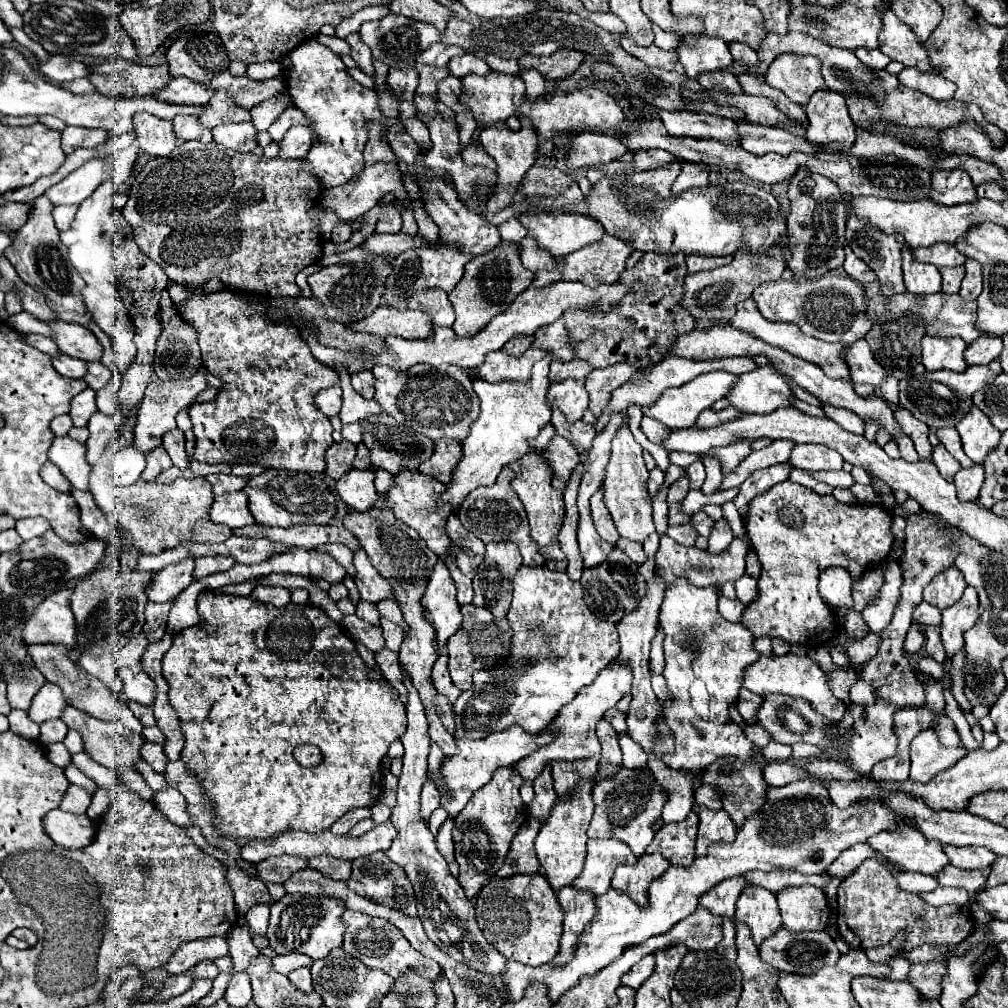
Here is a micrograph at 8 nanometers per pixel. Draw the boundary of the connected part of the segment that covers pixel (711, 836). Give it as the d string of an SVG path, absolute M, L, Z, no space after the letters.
M694 805L694 811L698 811L700 825L698 825L698 839L696 839L696 857L704 857L708 847L716 841L732 843L736 839L736 827L732 825L732 819L724 809L712 811L702 805Z

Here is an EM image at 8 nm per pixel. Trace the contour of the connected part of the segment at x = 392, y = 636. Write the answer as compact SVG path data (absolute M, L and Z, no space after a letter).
M382 617L382 625L380 627L382 627L384 639L386 639L386 647L392 649L394 653L398 653L402 641L404 641L404 631L396 623L392 623L392 621L384 619L384 617Z

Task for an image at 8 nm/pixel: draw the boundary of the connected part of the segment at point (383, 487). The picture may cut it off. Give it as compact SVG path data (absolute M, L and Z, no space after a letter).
M378 469L374 483L376 483L376 489L378 489L380 495L382 495L382 493L388 493L388 489L392 487L392 475L390 475L390 473L384 473L382 469Z

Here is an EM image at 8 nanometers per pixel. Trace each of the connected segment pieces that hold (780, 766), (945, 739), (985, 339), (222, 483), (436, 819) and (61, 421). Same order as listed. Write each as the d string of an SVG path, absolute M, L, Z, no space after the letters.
M772 761L764 767L764 781L768 785L774 785L774 787L782 787L782 785L788 785L792 781L800 781L800 779L812 779L812 775L808 775L804 769L800 769L798 765L790 763L790 761Z
M940 717L940 721L934 725L934 729L938 731L938 737L940 737L940 743L948 745L948 747L956 747L956 745L962 745L960 741L960 735L952 723L950 717Z
M980 335L968 349L964 351L964 359L968 365L990 363L1002 353L1002 339L994 335Z
M208 475L206 481L212 483L212 493L220 495L220 493L228 493L228 491L240 491L246 487L248 477L236 477L236 475Z
M438 807L438 809L436 809L432 815L430 815L430 819L428 819L428 827L432 827L434 835L438 833L440 825L442 825L446 819L448 819L448 813L446 813L442 807Z
M60 415L60 417L52 419L52 423L50 423L50 429L52 429L52 433L54 433L54 435L58 435L58 437L66 435L70 427L72 427L72 419L70 419L68 415Z

